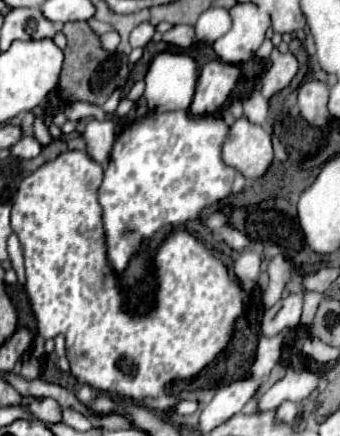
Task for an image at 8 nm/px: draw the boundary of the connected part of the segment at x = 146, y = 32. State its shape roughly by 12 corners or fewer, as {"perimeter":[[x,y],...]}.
{"perimeter":[[140,23],[130,35],[132,47],[146,47],[154,35],[154,25]]}

